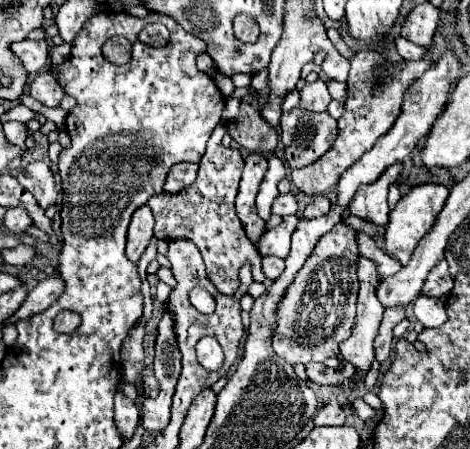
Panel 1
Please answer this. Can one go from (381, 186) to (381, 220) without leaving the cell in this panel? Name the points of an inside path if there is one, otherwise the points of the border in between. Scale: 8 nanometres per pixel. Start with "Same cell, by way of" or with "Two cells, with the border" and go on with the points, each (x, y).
Same cell, by way of (375, 216)

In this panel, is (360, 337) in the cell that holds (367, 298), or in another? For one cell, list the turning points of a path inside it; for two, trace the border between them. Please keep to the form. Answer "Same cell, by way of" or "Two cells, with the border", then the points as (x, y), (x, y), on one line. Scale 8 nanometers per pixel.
Same cell, by way of (367, 318)

